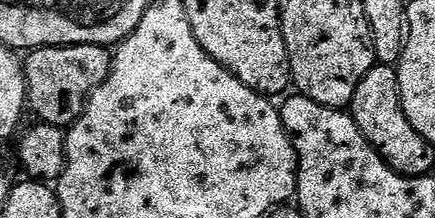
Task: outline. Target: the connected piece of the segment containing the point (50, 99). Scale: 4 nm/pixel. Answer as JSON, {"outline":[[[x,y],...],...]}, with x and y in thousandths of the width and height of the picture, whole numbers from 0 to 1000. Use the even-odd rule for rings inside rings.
{"outline":[[[106,206],[101,225],[76,225],[53,280],[53,339],[62,367],[62,472],[69,514],[80,514],[101,573],[161,583],[191,523],[209,422],[246,372],[255,335],[260,243],[244,206]]]}

